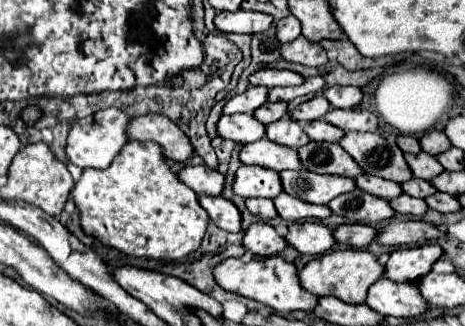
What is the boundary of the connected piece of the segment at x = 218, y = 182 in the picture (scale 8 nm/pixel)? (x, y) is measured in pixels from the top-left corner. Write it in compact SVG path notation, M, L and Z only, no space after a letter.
M186 166L178 172L178 178L192 188L196 194L210 194L220 196L224 190L224 176L218 170L212 170L208 166Z

